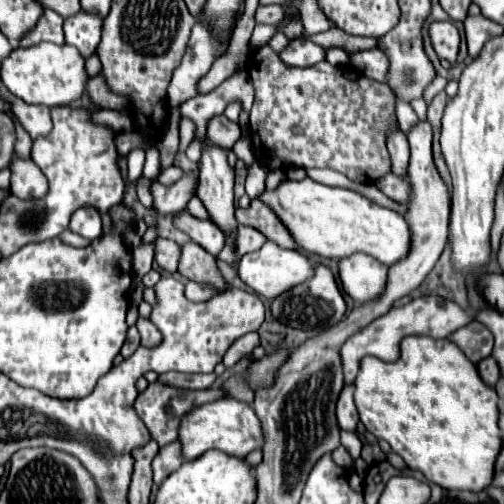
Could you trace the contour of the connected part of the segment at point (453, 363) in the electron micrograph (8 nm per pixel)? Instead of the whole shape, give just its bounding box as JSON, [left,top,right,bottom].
[354,335,502,491]

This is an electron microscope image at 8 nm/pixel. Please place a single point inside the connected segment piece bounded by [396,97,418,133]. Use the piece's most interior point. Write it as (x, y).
(406, 116)

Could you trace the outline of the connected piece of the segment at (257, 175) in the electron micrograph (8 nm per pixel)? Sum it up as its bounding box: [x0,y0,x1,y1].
[246,161,266,199]

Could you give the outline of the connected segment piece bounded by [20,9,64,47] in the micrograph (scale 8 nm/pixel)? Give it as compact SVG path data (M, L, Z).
M46 9L46 13L42 15L42 21L38 21L38 25L34 27L34 31L30 31L30 33L20 41L20 45L22 45L22 47L30 47L30 45L38 45L38 43L42 43L42 41L50 41L50 43L62 45L62 43L64 43L62 23L64 23L64 19L62 19L56 11Z

